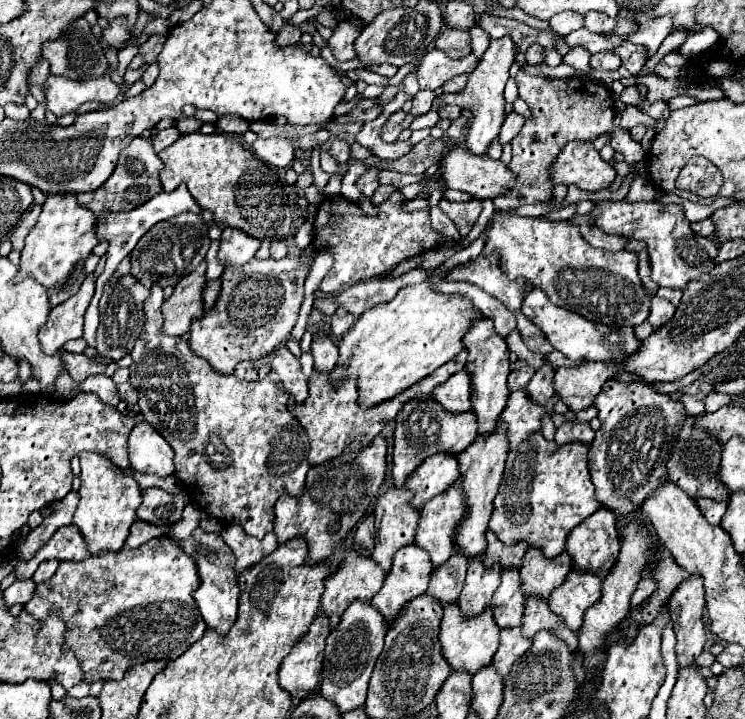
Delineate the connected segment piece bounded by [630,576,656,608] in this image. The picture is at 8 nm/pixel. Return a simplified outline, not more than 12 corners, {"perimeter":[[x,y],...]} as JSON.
{"perimeter":[[644,576],[636,592],[632,594],[630,606],[642,604],[656,590],[656,582]]}

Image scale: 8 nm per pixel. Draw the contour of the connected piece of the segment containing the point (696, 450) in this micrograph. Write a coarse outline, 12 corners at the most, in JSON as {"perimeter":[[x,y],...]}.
{"perimeter":[[688,416],[668,480],[690,498],[726,500],[720,448]]}

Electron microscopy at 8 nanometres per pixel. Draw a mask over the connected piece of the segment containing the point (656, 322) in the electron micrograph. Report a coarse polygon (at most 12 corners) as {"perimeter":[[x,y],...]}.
{"perimeter":[[654,296],[648,322],[660,328],[674,316],[672,302]]}

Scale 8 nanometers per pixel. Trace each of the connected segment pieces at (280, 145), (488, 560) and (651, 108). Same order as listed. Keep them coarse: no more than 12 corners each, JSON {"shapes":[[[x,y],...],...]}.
{"shapes":[[[258,138],[252,152],[270,168],[288,168],[296,146],[288,138]],[[486,534],[488,548],[484,566],[520,568],[528,544],[502,544],[494,534]],[[636,82],[640,102],[636,104],[642,112],[652,118],[660,118],[668,108],[666,102],[648,102],[646,86]]]}

